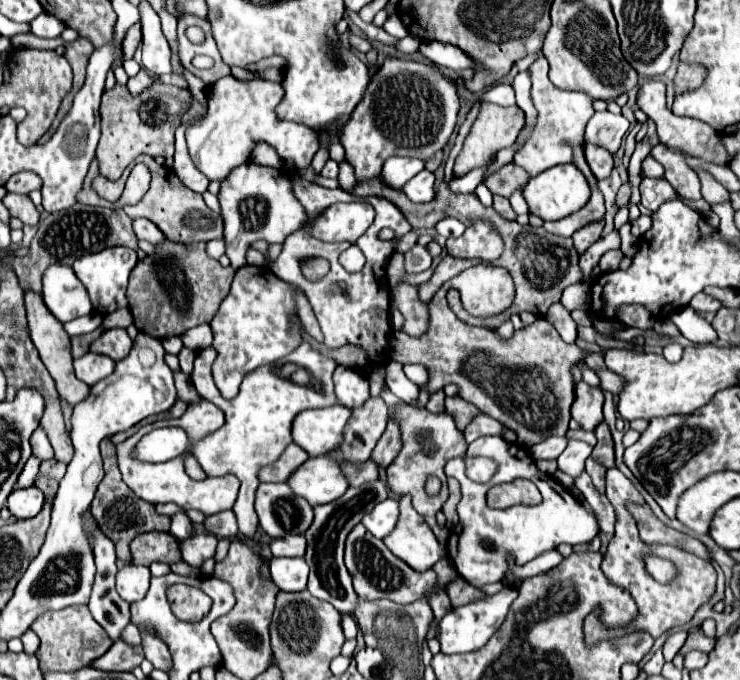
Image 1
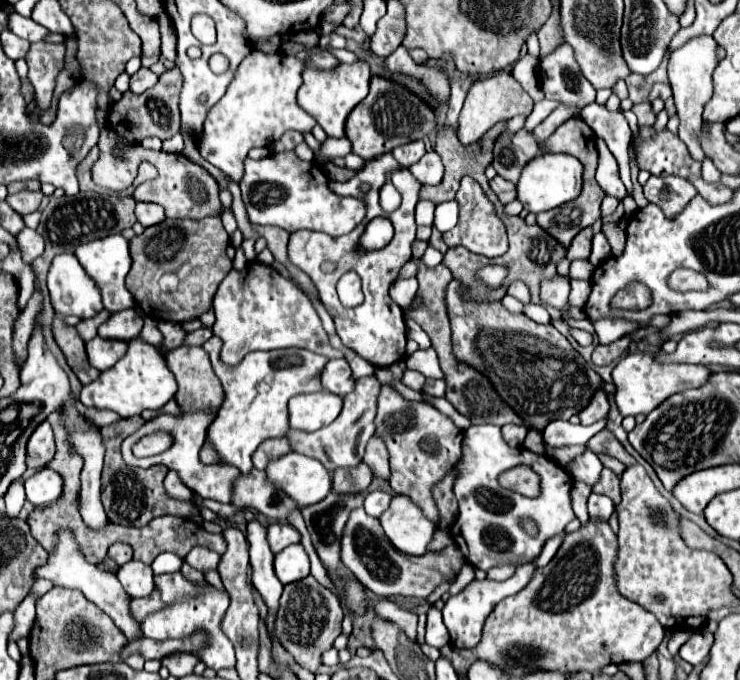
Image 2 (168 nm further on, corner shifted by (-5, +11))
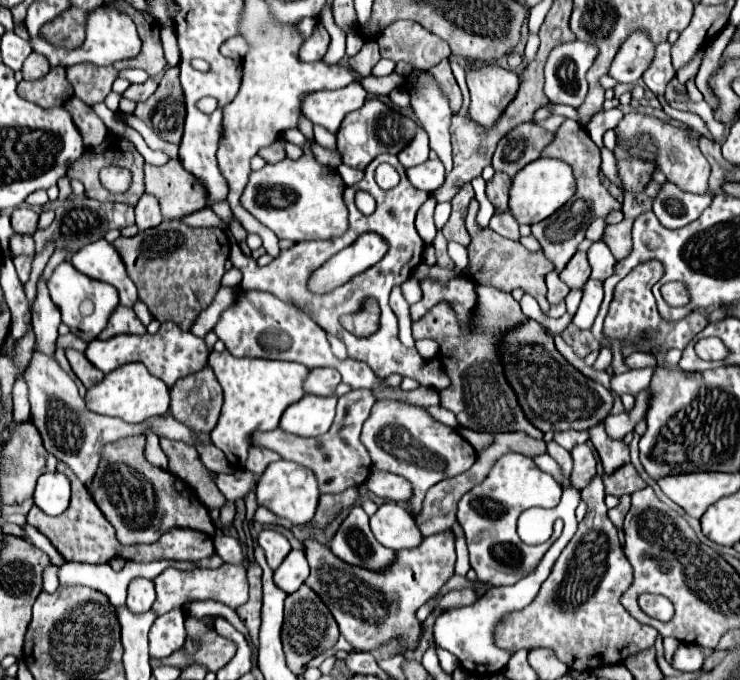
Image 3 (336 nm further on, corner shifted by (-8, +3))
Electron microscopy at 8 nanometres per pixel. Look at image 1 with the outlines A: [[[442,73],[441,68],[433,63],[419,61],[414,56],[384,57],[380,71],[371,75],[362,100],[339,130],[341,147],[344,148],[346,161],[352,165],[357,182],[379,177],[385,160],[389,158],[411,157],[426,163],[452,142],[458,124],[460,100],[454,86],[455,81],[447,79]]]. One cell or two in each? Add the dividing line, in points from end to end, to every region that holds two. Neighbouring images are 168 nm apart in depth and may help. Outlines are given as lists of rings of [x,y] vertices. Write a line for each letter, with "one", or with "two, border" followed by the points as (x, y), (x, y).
A: one

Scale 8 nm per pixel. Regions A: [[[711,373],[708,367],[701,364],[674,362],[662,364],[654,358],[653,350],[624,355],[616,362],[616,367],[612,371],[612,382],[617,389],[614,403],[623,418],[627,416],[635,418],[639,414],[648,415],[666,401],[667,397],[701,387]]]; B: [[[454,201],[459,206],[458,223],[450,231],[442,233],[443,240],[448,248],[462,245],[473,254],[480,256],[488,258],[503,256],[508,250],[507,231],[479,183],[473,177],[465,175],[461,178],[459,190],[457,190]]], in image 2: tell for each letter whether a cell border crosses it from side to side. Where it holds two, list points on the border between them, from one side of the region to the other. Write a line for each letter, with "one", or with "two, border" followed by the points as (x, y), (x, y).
A: one
B: one

